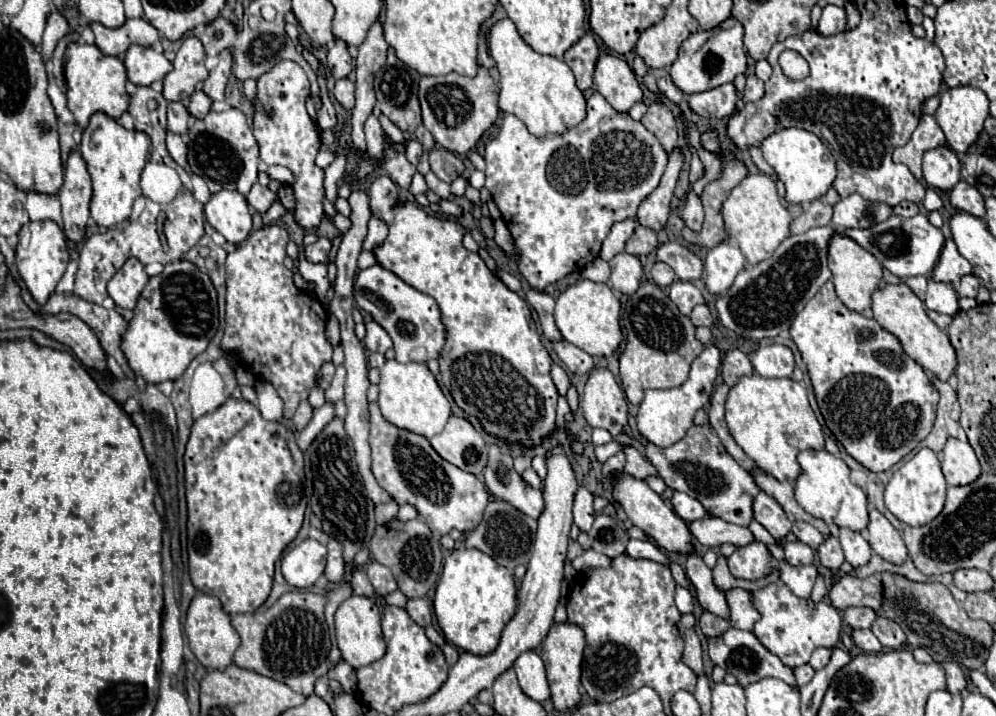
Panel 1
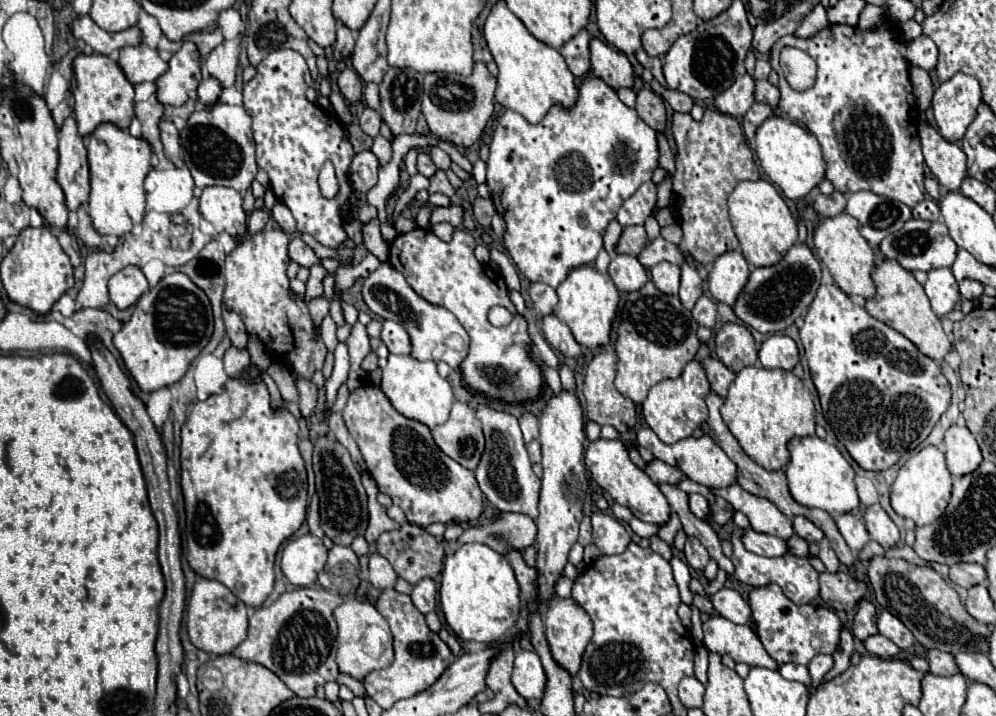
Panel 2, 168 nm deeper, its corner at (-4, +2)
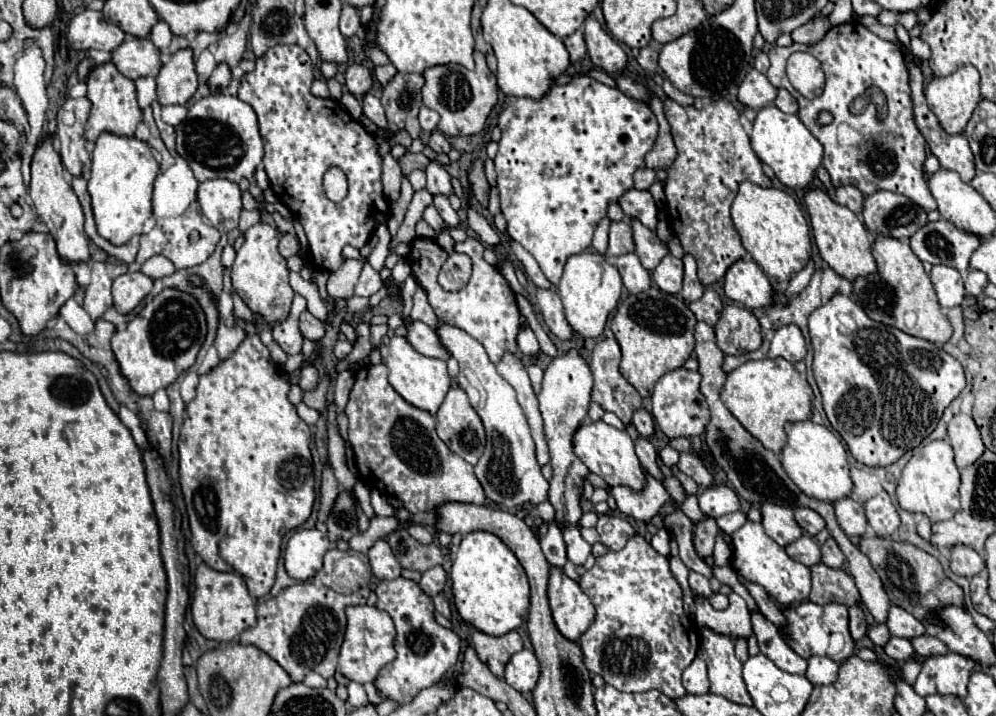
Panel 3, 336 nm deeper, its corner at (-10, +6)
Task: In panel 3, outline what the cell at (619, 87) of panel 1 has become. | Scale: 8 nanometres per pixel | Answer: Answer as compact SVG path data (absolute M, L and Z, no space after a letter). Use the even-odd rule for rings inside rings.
M595 17L585 19L585 41L593 65L599 67L601 71L617 75L627 67L627 53L613 37L609 37L603 31L603 27L597 23Z

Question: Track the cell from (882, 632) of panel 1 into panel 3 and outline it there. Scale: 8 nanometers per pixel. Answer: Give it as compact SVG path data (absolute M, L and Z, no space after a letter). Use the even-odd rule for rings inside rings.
M895 605L889 609L887 627L891 635L903 637L903 639L913 639L925 633L925 625L921 621L917 621L913 615L909 615L907 611L901 611L901 607L895 607Z

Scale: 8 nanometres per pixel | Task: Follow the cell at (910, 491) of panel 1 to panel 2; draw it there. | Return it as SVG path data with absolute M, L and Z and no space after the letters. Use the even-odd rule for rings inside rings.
M933 445L911 455L907 463L899 469L899 475L891 487L891 507L895 509L897 515L913 519L917 527L939 519L939 515L943 515L943 511L947 509L949 499L951 499L951 473L945 465L943 451Z

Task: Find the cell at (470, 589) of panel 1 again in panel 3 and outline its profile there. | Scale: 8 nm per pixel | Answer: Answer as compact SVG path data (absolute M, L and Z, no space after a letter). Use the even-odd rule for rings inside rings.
M487 531L463 537L449 571L453 603L459 615L487 635L505 635L521 625L529 611L529 583L525 571L509 547Z

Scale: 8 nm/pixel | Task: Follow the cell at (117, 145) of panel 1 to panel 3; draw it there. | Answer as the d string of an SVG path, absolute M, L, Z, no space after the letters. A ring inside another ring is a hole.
M115 133L99 135L91 153L89 195L97 231L101 237L111 241L113 245L123 245L133 235L143 233L143 225L151 217L151 193L157 173L159 163L153 159L151 147L145 141Z

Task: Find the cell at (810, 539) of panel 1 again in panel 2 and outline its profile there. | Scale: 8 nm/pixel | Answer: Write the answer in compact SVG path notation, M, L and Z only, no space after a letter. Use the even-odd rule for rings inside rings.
M793 517L793 529L807 543L813 543L813 541L817 543L819 539L823 539L823 531L815 527L807 517Z

